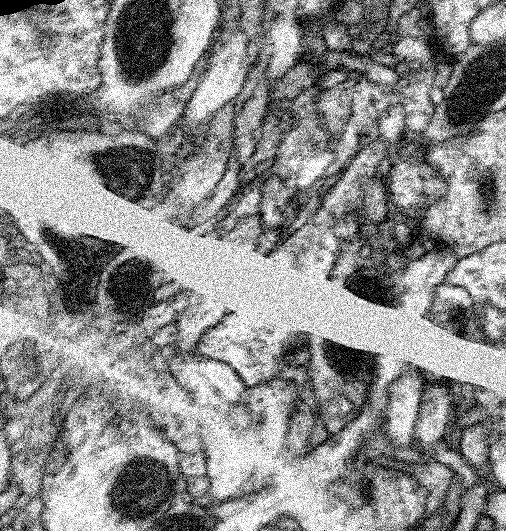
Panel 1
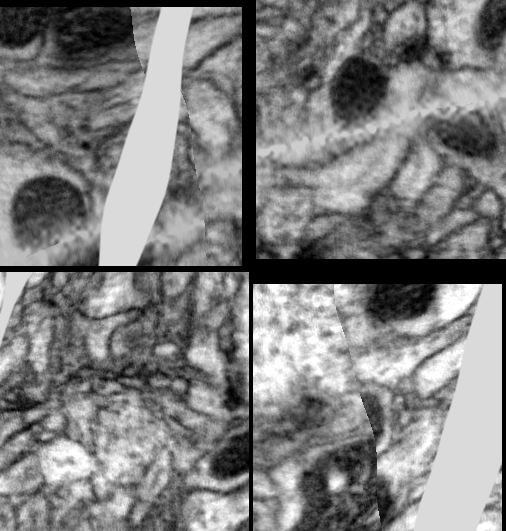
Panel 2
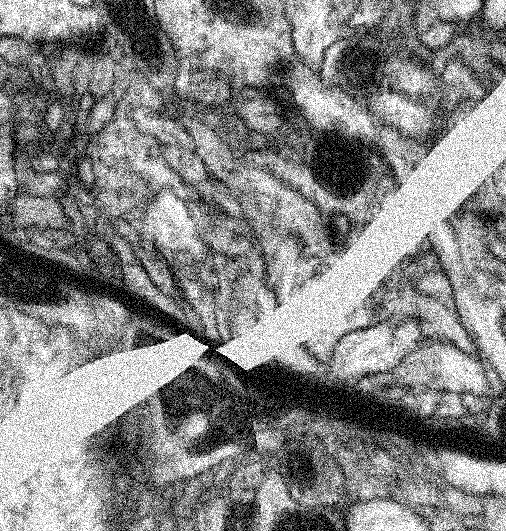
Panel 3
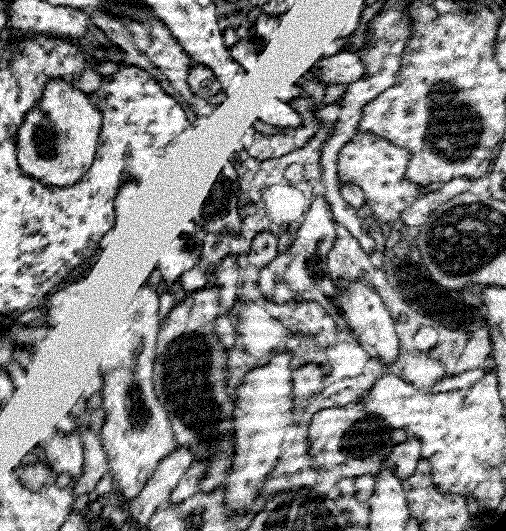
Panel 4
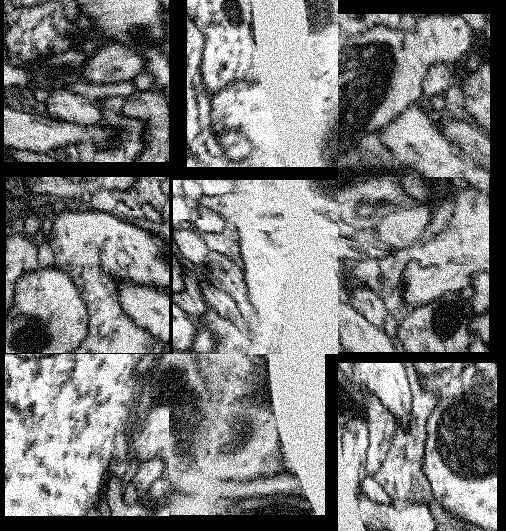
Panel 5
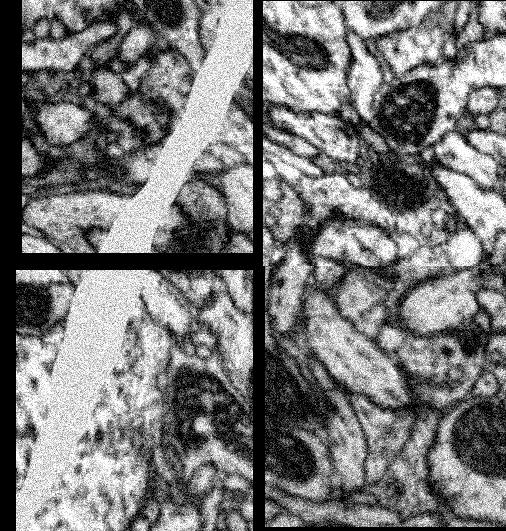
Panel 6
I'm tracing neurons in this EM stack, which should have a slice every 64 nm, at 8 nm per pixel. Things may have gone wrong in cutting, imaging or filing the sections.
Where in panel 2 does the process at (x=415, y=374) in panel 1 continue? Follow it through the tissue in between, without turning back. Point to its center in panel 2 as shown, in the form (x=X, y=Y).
(x=426, y=161)

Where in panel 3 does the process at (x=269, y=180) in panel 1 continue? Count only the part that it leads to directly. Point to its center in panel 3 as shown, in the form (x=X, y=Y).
(x=218, y=232)

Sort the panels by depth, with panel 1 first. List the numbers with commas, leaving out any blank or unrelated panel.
1, 3, 2, 6, 5, 4

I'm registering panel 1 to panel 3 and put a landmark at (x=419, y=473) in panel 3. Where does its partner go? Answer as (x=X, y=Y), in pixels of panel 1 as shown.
(x=47, y=471)

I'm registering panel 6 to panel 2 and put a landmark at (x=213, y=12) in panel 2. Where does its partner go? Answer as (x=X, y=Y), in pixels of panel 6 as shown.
(x=294, y=304)

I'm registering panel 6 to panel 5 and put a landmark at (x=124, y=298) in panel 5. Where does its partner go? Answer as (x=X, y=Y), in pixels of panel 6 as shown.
(x=150, y=295)

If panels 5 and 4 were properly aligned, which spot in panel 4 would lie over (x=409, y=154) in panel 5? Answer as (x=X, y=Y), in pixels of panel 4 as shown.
(x=490, y=313)

